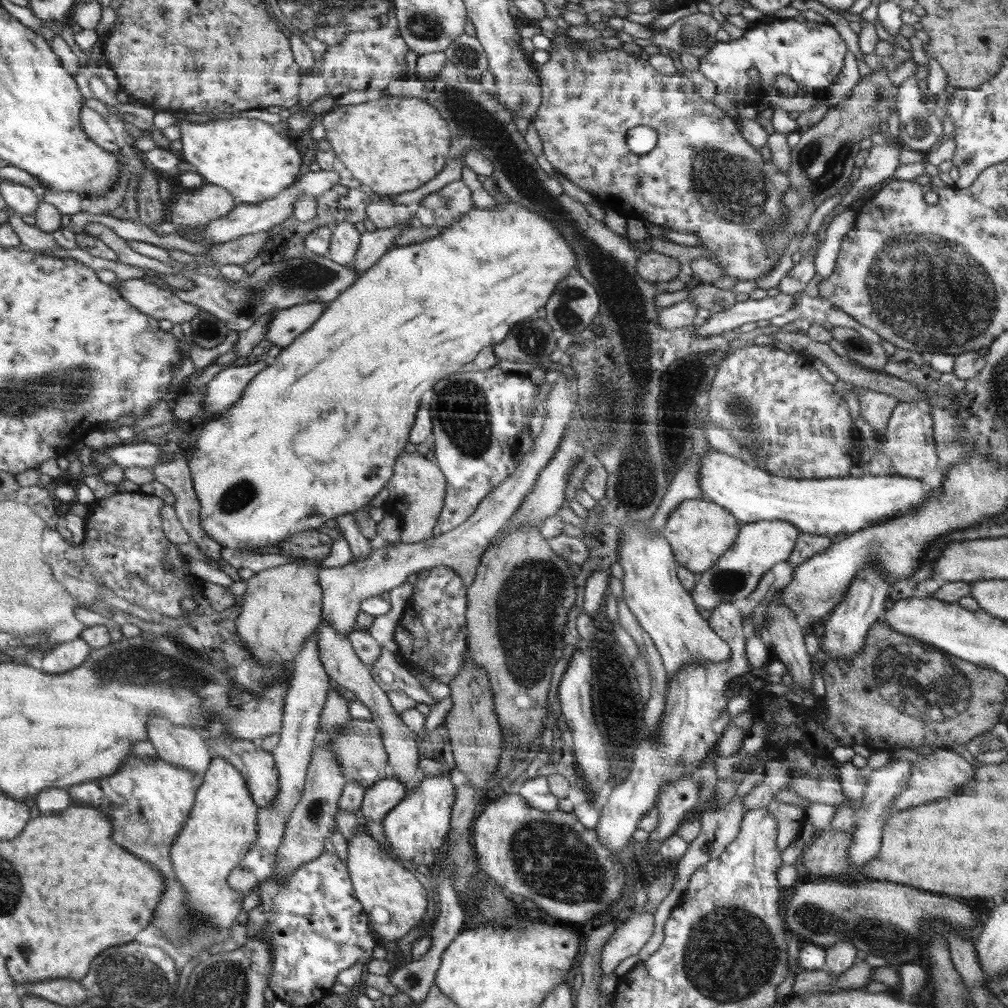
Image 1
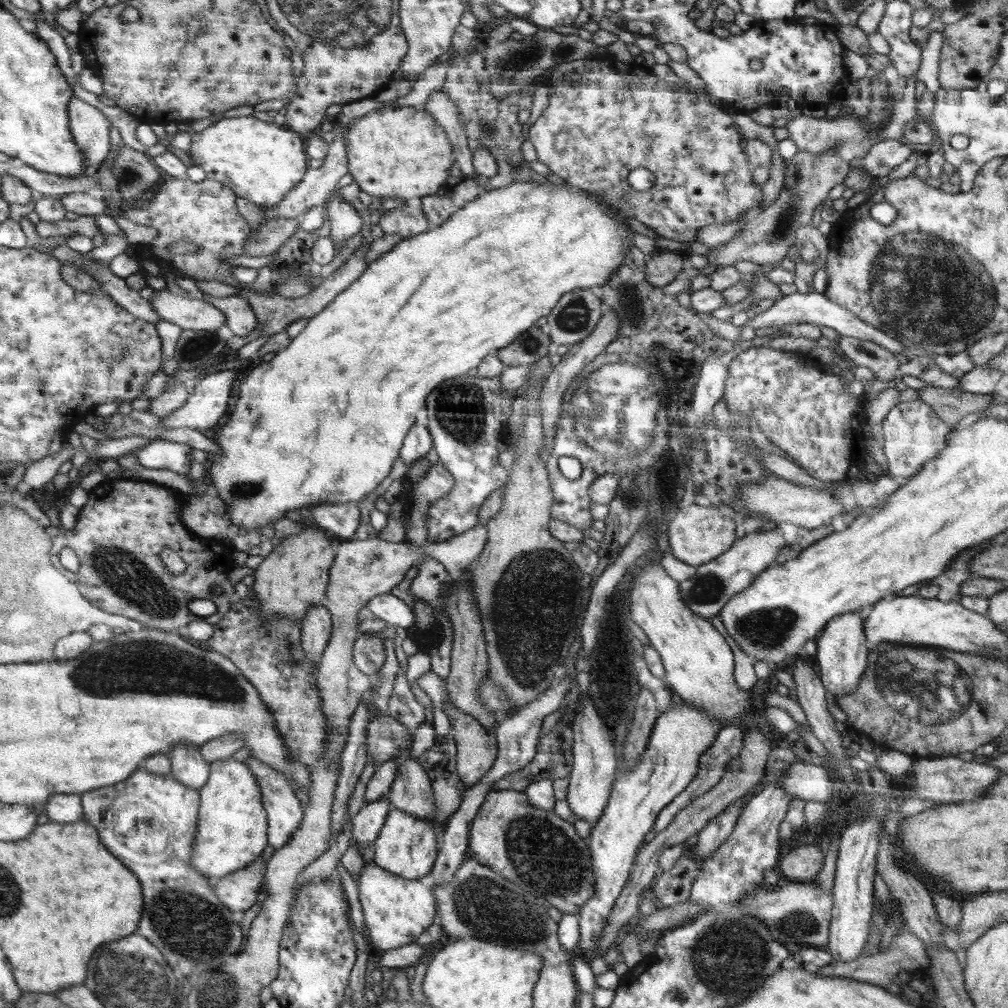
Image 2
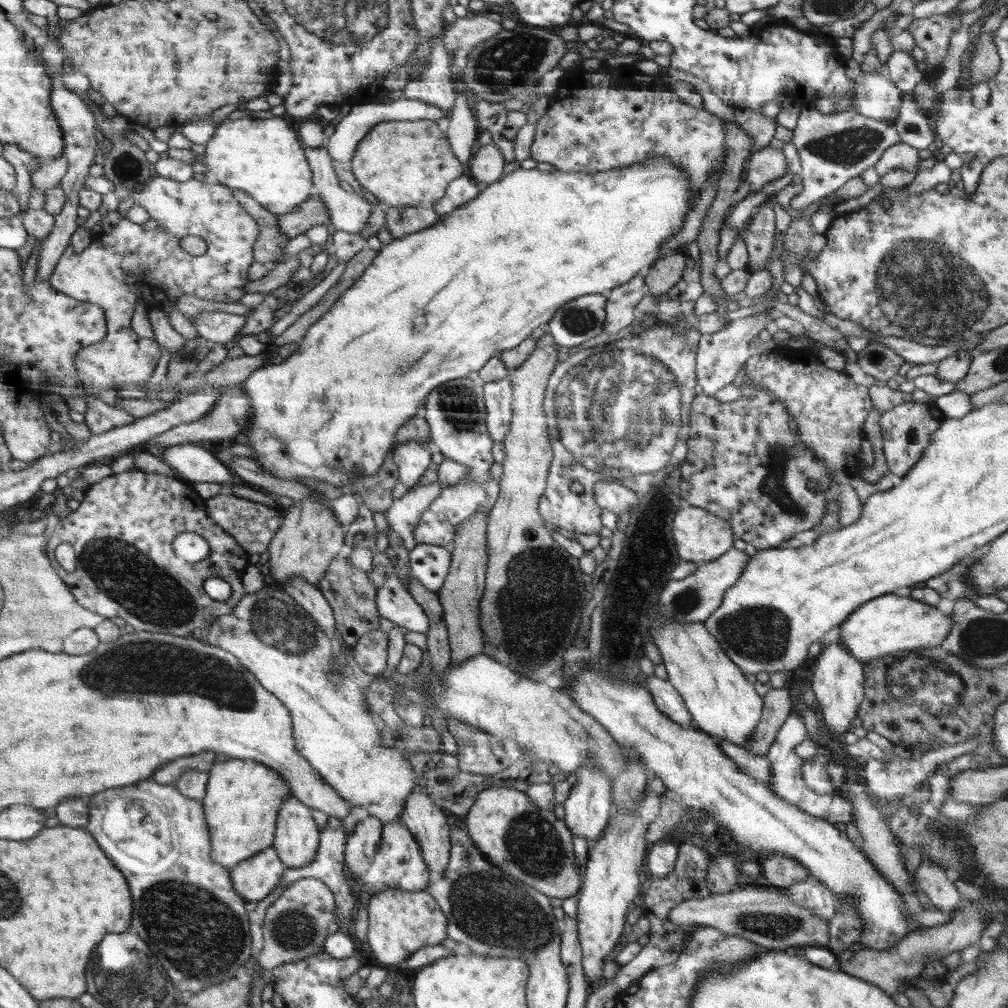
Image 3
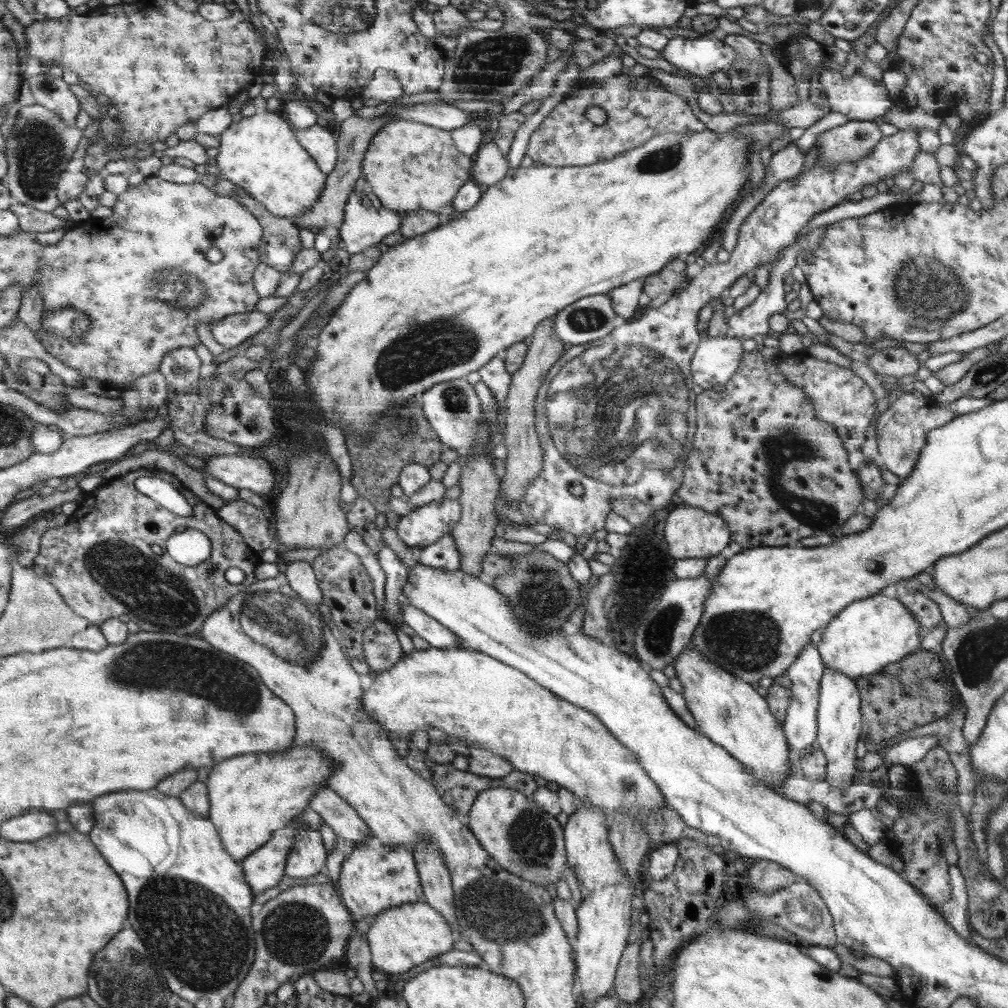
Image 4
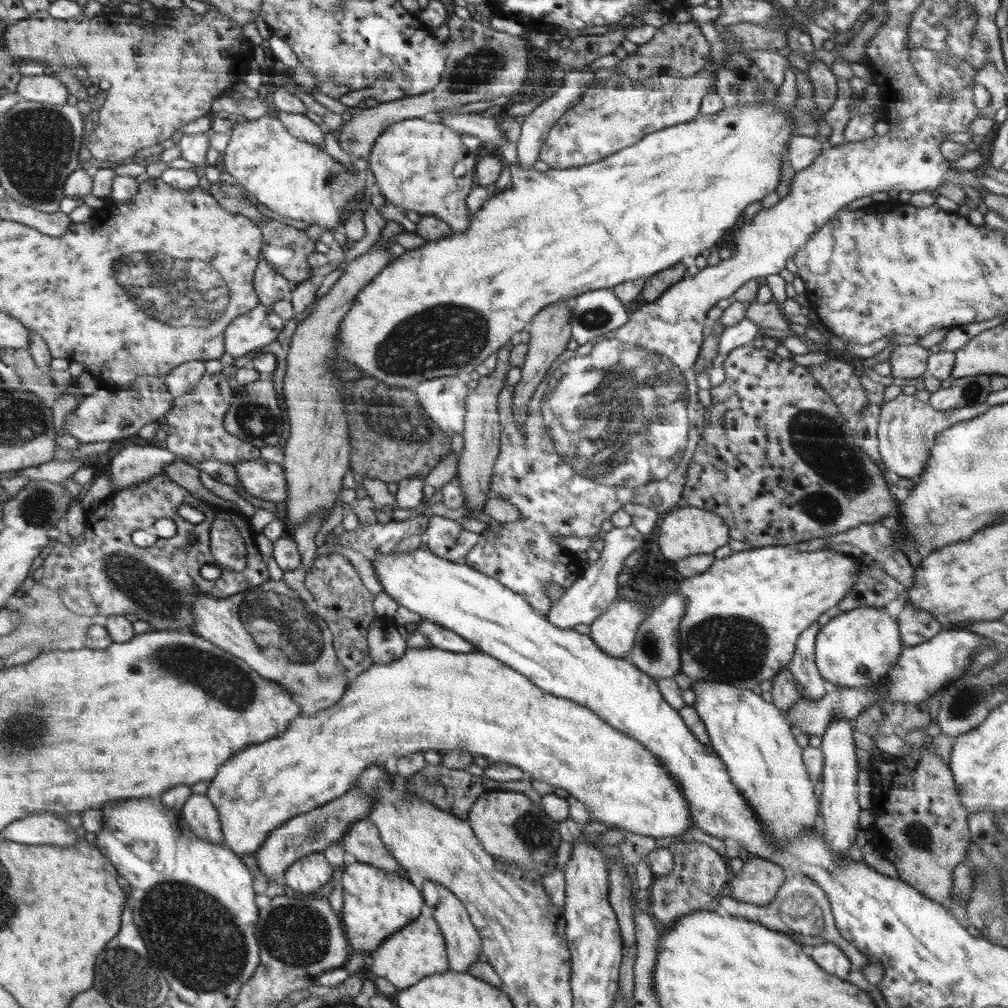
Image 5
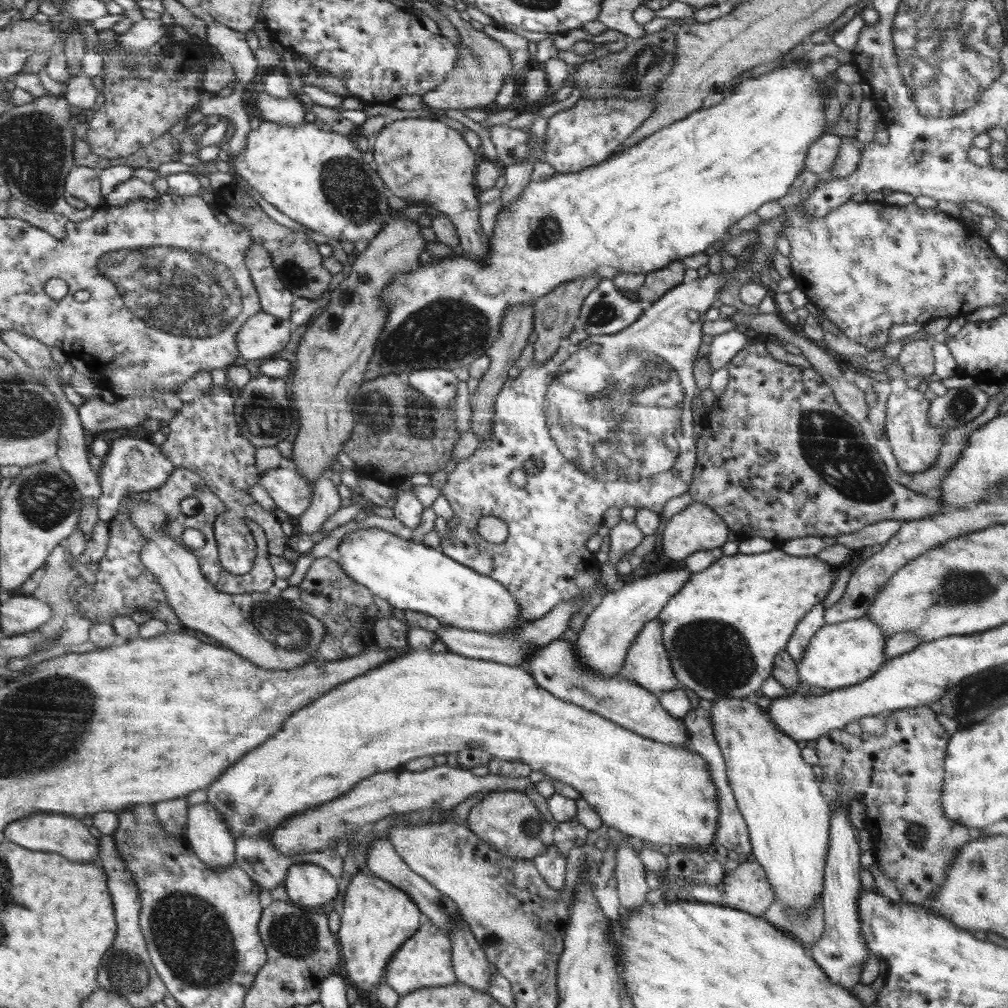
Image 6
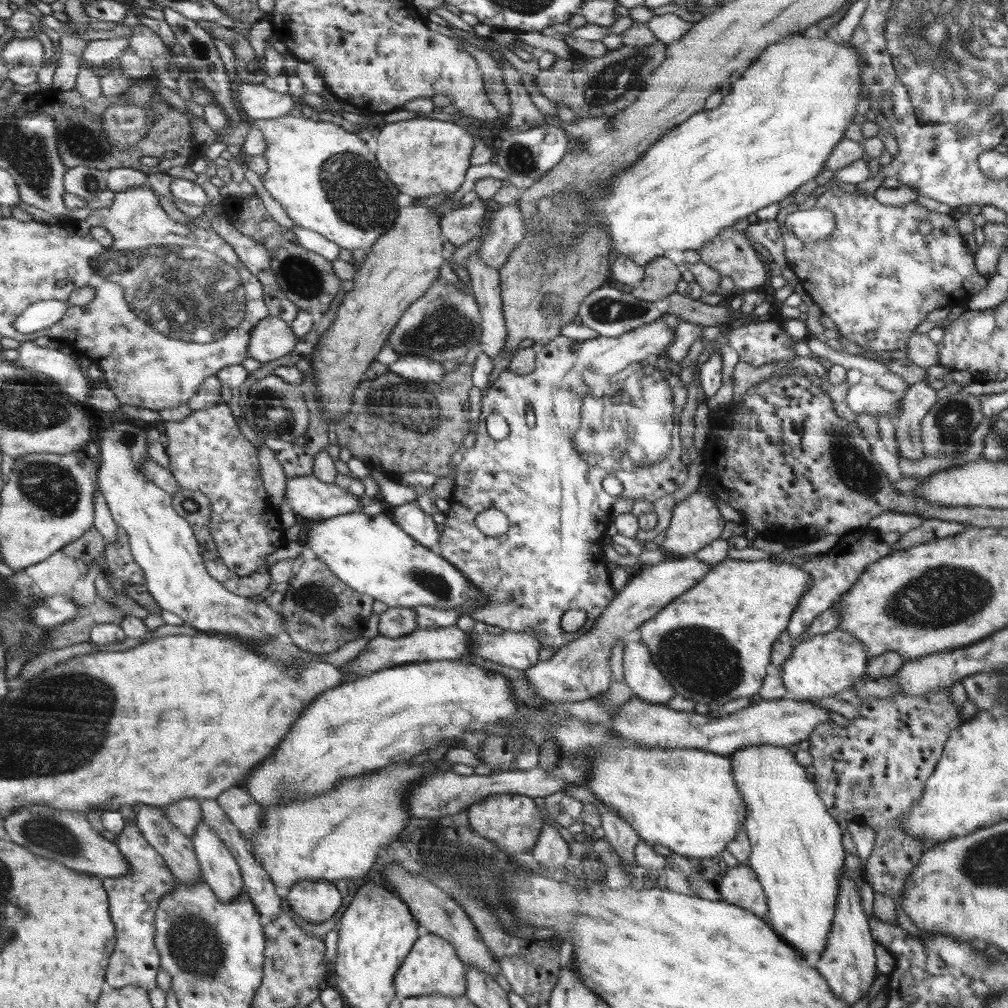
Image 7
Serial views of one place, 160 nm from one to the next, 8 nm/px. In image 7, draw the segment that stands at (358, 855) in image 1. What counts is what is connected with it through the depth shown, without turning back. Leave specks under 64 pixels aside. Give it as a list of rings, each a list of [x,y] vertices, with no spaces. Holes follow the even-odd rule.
[[[428,933],[420,936],[416,943],[416,950],[408,954],[408,962],[404,962],[404,970],[396,974],[396,998],[401,1002],[409,997],[430,996],[466,996],[467,967],[458,956],[458,952],[451,942],[440,938],[440,935]]]

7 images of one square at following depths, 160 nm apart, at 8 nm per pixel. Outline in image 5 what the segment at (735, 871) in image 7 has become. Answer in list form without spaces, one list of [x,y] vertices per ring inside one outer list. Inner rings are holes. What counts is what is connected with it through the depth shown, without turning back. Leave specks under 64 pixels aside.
[[[751,856],[740,874],[731,875],[727,887],[735,899],[763,905],[778,896],[787,877],[788,874],[780,865],[766,858]]]

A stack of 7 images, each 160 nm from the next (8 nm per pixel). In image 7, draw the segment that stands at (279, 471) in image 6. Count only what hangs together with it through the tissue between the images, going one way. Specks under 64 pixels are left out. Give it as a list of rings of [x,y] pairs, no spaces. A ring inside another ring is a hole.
[[[308,475],[288,479],[283,509],[286,508],[299,518],[312,522],[359,512],[364,506],[360,498],[340,489],[338,485],[326,484]]]

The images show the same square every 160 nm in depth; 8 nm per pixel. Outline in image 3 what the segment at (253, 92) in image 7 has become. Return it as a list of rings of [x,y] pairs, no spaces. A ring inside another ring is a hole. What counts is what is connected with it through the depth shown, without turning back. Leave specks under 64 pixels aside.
[[[324,140],[324,145],[316,149],[308,149],[307,151],[308,162],[312,165],[312,170],[315,171],[315,188],[312,189],[312,196],[321,197],[329,214],[329,224],[332,224],[337,231],[360,233],[367,224],[373,207],[367,200],[364,200],[364,198],[357,195],[354,191],[345,191],[340,187],[337,174],[334,172],[333,167],[336,162],[328,154],[327,150],[327,140]]]

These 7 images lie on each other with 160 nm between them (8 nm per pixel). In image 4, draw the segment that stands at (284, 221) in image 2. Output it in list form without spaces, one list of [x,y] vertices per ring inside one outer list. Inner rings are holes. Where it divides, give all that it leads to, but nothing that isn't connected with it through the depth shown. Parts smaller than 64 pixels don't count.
[[[383,114],[380,117],[367,119],[352,115],[348,119],[344,120],[340,124],[340,130],[338,131],[338,164],[334,167],[333,172],[327,175],[327,182],[323,186],[320,198],[311,206],[309,211],[303,212],[300,216],[296,215],[291,220],[297,226],[303,226],[303,228],[310,228],[311,226],[318,227],[333,227],[339,229],[343,223],[345,215],[345,206],[350,196],[350,192],[354,189],[356,180],[362,177],[361,162],[364,158],[364,153],[368,150],[372,138],[376,136],[376,132],[380,130],[380,126],[396,120],[393,114]]]

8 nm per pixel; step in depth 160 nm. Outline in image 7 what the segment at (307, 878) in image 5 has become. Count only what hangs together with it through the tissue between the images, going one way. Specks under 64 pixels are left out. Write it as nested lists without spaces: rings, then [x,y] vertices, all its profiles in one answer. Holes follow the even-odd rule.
[[[325,878],[304,879],[292,885],[286,898],[291,910],[311,923],[328,920],[342,904],[340,892]]]

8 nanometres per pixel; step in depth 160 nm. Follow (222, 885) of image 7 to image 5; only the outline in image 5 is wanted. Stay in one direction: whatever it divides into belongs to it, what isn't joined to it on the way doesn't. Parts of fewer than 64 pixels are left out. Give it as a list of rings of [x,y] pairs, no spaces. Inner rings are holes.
[[[191,794],[182,808],[183,818],[199,837],[223,844],[219,814],[206,794]]]

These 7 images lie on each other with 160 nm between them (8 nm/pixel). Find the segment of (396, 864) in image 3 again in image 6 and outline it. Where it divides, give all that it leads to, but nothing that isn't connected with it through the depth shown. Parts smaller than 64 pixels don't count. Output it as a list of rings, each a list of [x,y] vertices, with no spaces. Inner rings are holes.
[[[356,873],[348,883],[340,915],[341,924],[337,933],[343,948],[349,984],[356,987],[358,994],[373,994],[378,988],[378,983],[382,979],[384,980],[384,970],[386,970],[386,964],[390,962],[392,954],[420,928],[419,906],[408,894],[392,883],[386,882],[376,875]]]

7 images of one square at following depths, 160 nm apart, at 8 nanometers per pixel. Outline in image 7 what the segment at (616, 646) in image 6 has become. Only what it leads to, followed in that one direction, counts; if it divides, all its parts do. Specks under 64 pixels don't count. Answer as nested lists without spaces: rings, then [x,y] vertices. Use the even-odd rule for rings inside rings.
[[[695,554],[682,557],[681,560],[662,561],[642,567],[641,572],[633,575],[633,579],[611,600],[604,614],[600,614],[596,629],[563,646],[549,660],[538,661],[524,670],[528,682],[546,702],[583,701],[604,693],[612,681],[609,660],[616,642],[655,618],[671,600],[702,581],[711,568],[712,564],[696,559]]]

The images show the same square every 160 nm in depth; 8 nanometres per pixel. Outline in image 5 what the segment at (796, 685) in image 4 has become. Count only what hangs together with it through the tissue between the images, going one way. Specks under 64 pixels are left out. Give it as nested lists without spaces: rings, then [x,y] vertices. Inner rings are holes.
[[[814,623],[798,638],[795,654],[786,666],[798,683],[804,686],[801,694],[805,700],[818,700],[828,692],[828,685],[820,674],[815,661],[815,640],[819,636],[820,624]]]

